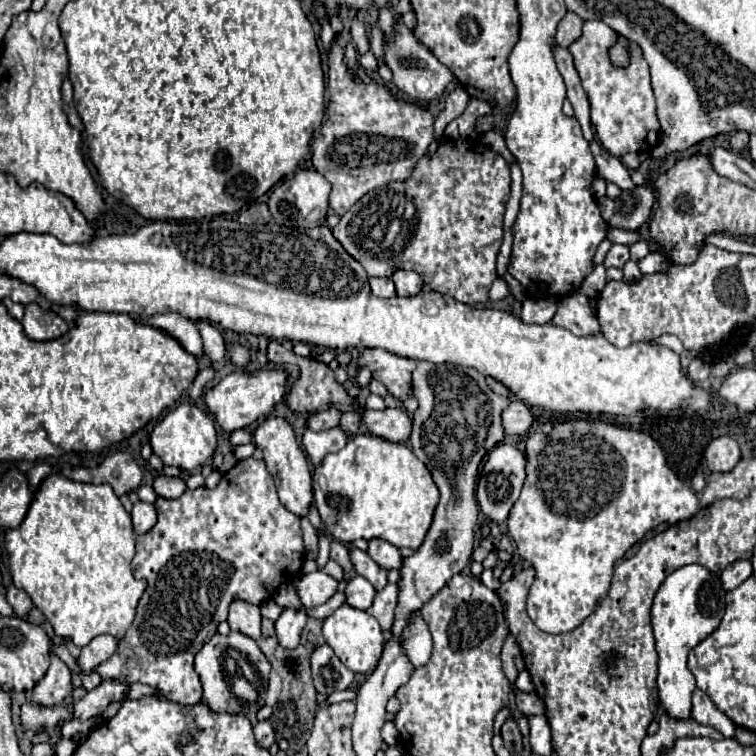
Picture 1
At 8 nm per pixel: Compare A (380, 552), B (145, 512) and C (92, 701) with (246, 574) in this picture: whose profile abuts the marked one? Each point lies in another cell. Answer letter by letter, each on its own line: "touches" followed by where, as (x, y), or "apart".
A: apart
B: touches (153, 524)
C: touches (116, 680)

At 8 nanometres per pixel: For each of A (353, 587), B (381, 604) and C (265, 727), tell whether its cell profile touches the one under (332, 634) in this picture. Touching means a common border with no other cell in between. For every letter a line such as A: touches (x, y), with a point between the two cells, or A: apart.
A: touches (354, 607)
B: touches (377, 621)
C: apart

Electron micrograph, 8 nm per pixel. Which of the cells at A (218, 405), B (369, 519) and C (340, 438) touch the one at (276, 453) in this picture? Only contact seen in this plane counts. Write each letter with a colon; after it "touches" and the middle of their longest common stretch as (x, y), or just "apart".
A: touches (262, 420)
B: touches (312, 485)
C: touches (306, 456)

